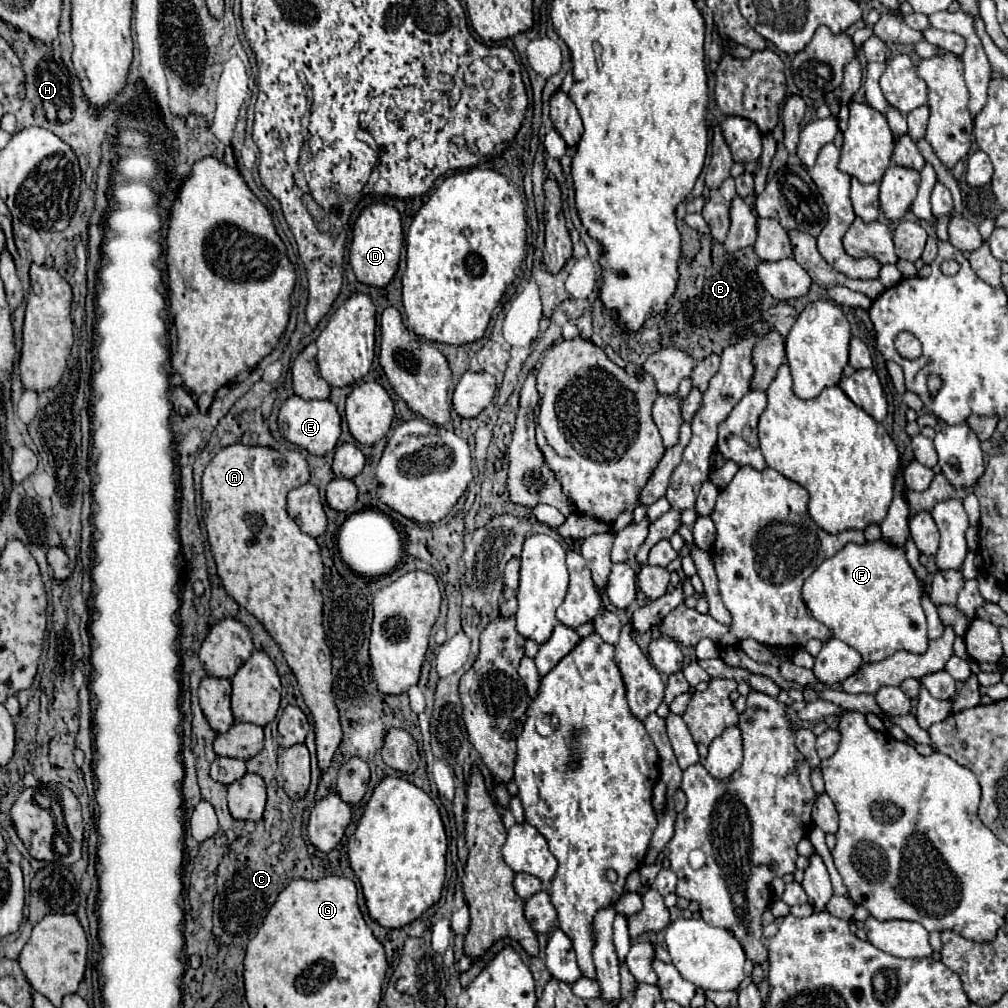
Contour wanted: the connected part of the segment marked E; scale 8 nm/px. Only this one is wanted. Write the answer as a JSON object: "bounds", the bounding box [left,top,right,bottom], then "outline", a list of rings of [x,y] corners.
{"bounds":[278,395,340,455],"outline":[[[294,395],[280,407],[278,431],[286,441],[290,441],[300,449],[306,449],[310,455],[326,455],[336,447],[336,441],[340,437],[340,415],[336,411],[336,405],[328,399],[304,401],[302,397]]]}

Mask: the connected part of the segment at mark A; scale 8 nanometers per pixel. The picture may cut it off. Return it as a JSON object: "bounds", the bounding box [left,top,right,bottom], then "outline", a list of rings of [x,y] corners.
{"bounds":[202,443,342,771],"outline":[[[236,443],[236,445],[228,445],[226,449],[220,449],[214,459],[206,465],[204,469],[204,475],[202,475],[202,503],[204,503],[204,521],[206,521],[206,531],[208,531],[208,541],[210,541],[210,549],[212,549],[212,555],[214,555],[214,561],[216,561],[216,567],[218,567],[218,575],[222,579],[222,585],[226,589],[226,593],[238,603],[242,605],[244,609],[248,609],[262,625],[264,629],[268,631],[268,635],[278,643],[278,647],[282,649],[284,653],[284,659],[286,663],[290,665],[290,669],[294,671],[296,679],[298,679],[298,687],[300,687],[300,693],[314,717],[314,731],[316,731],[316,753],[318,753],[318,765],[322,771],[326,771],[330,767],[330,761],[338,749],[342,741],[342,729],[340,725],[340,719],[338,719],[338,709],[336,709],[336,703],[334,703],[334,695],[332,695],[332,655],[328,645],[326,645],[326,636],[324,629],[322,629],[322,593],[320,593],[320,587],[322,587],[322,577],[324,577],[324,565],[322,565],[322,557],[320,557],[320,547],[318,543],[300,531],[300,527],[288,517],[286,513],[286,493],[294,487],[300,487],[304,483],[308,483],[308,477],[310,477],[310,471],[308,471],[308,463],[304,459],[304,455],[298,451],[298,449],[292,449],[292,451],[276,451],[276,449],[270,449],[270,447],[250,447],[250,445],[242,445],[242,443]]]}

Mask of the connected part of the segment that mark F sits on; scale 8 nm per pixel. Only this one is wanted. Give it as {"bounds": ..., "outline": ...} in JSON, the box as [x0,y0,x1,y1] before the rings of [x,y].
{"bounds":[802,539,926,663],"outline":[[[878,539],[864,545],[848,543],[834,557],[828,557],[804,581],[802,599],[812,615],[832,631],[832,637],[856,649],[864,663],[876,663],[896,651],[926,651],[926,615],[920,605],[924,591],[926,585],[910,567],[906,551]]]}

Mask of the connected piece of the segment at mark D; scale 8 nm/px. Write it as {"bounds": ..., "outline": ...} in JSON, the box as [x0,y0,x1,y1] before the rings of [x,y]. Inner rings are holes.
{"bounds":[350,203,404,287],"outline":[[[374,203],[368,209],[364,209],[356,219],[350,245],[350,265],[356,279],[370,287],[386,287],[398,269],[402,245],[404,245],[402,221],[400,213],[394,207],[386,203]]]}

